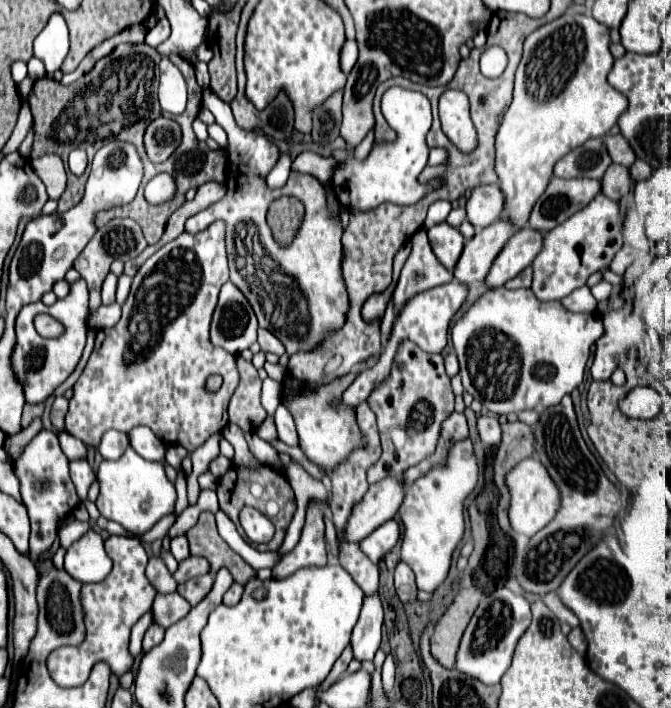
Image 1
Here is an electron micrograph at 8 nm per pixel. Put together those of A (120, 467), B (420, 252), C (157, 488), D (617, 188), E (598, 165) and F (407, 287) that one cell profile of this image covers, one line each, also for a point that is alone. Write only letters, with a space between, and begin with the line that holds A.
A C
B F
D
E

